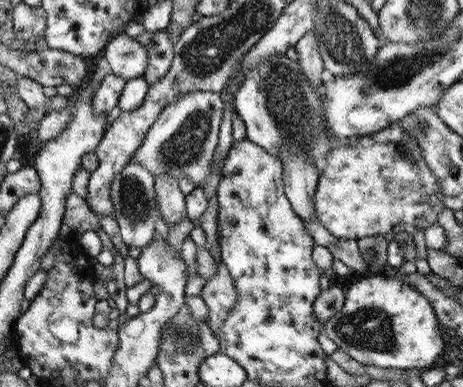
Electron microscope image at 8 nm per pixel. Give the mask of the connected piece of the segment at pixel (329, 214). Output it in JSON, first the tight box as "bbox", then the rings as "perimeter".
{"bbox":[313,125,444,240],"perimeter":[[[389,125],[370,135],[349,138],[347,144],[327,152],[327,166],[319,176],[314,190],[313,202],[316,220],[338,239],[357,240],[385,234],[395,224],[411,224],[424,229],[436,222],[436,216],[444,209],[439,197],[442,195],[437,179],[421,156],[417,141],[406,133],[401,125]]]}

